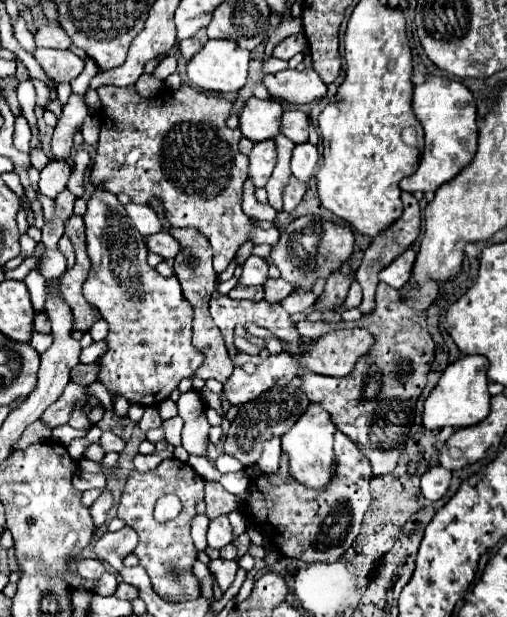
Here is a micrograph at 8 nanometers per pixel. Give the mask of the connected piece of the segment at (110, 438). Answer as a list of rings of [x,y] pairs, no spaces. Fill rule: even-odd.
[[[104,431],[101,435],[99,443],[102,449],[106,451],[106,453],[108,452],[122,453],[122,451],[124,451],[124,447],[126,447],[124,439],[116,437],[116,435],[111,431]]]

